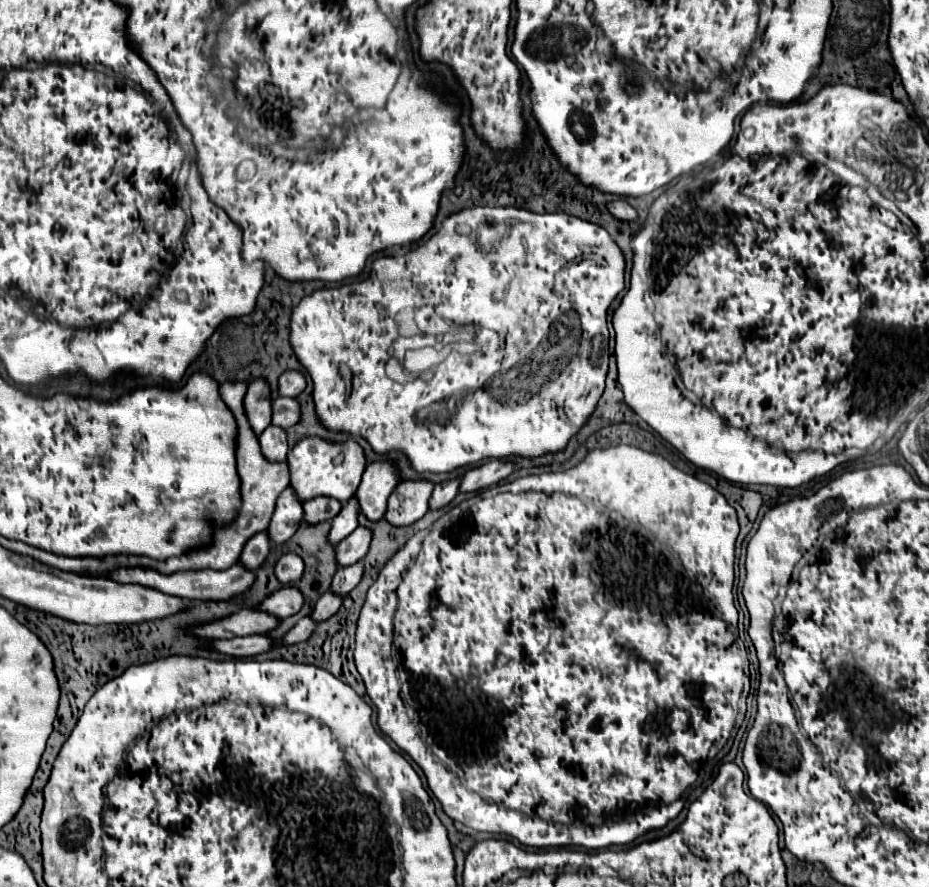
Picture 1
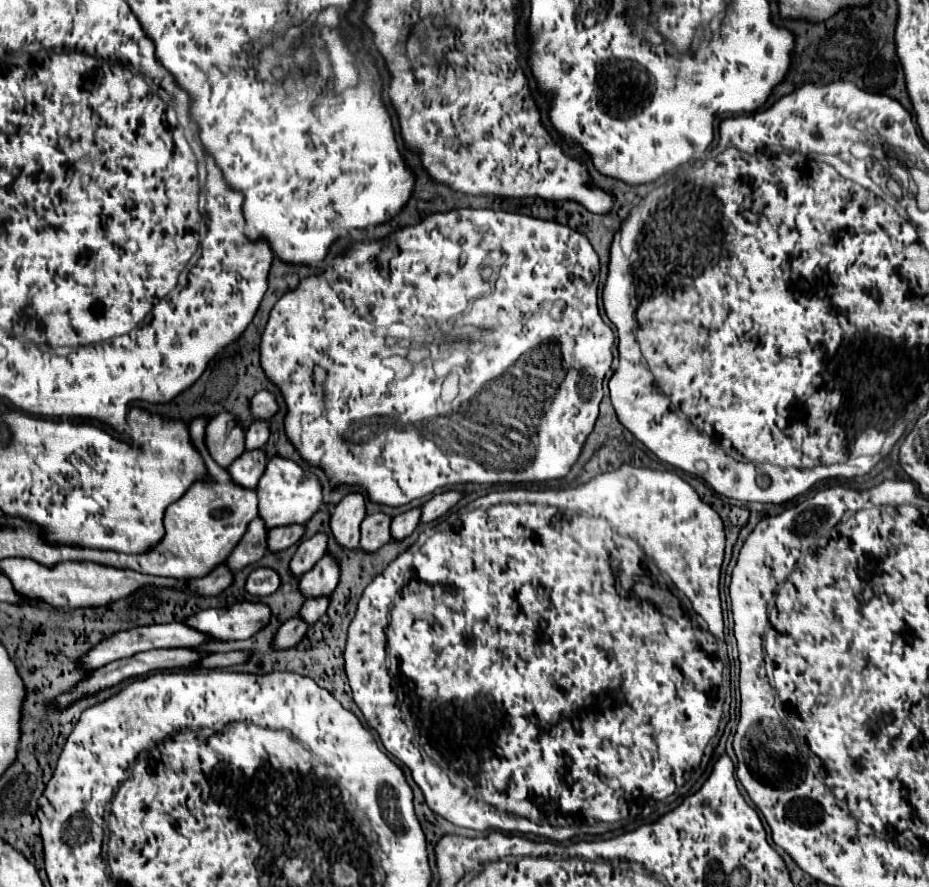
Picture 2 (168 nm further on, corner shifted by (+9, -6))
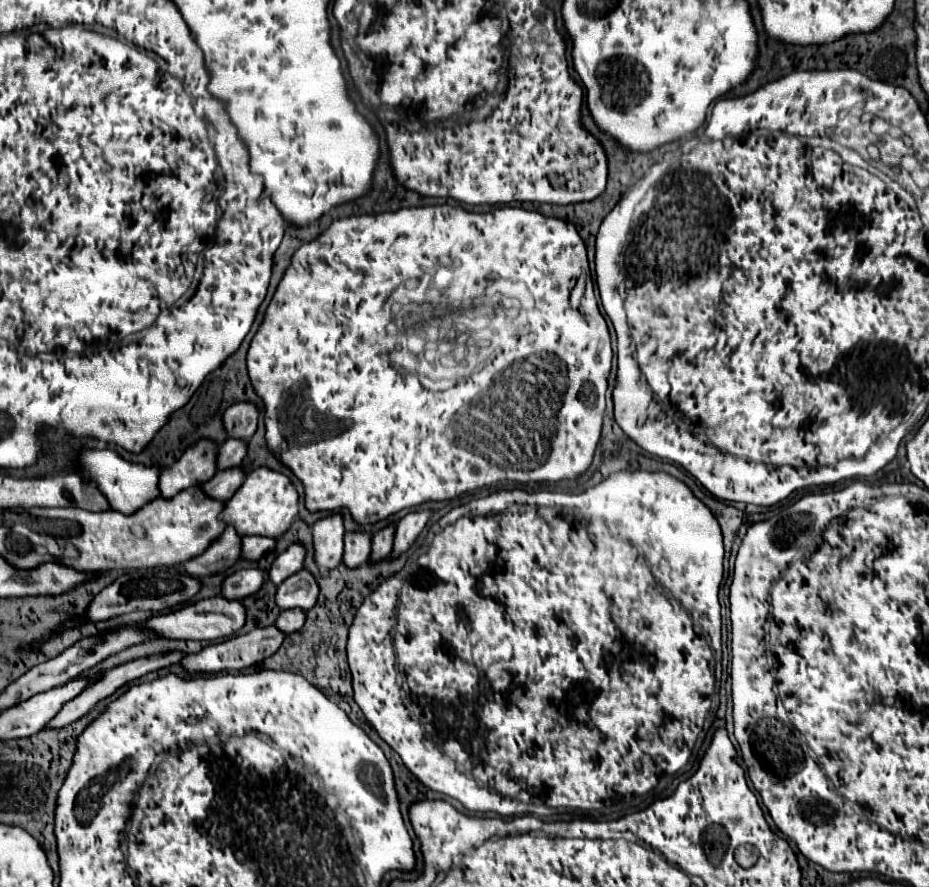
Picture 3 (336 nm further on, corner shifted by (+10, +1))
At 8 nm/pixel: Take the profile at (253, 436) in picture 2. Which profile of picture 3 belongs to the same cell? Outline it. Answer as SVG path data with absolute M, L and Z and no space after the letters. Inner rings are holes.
M228 438L228 440L220 446L220 454L218 454L218 470L226 470L226 468L238 466L238 464L242 462L242 458L246 456L246 448L248 448L248 442Z

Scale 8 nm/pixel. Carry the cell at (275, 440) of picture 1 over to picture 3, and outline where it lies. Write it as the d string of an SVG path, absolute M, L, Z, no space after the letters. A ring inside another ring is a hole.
M240 466L218 470L214 478L210 478L208 482L202 484L202 490L212 498L230 500L232 494L242 486L244 478L246 478L246 472Z

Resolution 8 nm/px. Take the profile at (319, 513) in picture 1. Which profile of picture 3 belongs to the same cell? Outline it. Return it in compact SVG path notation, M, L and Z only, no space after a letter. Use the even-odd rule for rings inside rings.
M244 536L242 540L242 558L246 560L260 560L264 554L272 552L276 548L276 538L266 538L266 536Z

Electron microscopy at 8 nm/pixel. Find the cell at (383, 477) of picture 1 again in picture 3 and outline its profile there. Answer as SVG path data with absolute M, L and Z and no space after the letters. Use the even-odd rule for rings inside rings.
M330 514L312 526L316 562L322 568L336 568L344 556L344 518Z

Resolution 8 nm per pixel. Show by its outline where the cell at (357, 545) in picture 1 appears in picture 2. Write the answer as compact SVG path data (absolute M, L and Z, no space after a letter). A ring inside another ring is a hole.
M325 555L321 561L317 561L317 565L311 571L303 573L297 587L307 599L327 597L337 587L337 561Z

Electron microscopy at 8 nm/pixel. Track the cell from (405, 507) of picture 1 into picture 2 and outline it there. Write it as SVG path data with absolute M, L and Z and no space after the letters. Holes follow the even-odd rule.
M375 513L375 515L369 515L363 519L361 541L359 541L359 549L363 553L377 553L385 543L391 541L389 521L391 521L391 517L383 515L383 513Z

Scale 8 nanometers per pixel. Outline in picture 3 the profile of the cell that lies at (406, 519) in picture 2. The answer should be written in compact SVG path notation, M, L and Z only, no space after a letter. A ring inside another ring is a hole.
M390 524L382 530L378 530L372 538L372 554L370 560L382 560L392 552L394 546L394 532L396 532L396 524Z

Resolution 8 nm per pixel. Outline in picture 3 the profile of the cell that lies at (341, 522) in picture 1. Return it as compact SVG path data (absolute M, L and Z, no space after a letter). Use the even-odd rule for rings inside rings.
M294 542L288 546L286 552L282 552L272 568L270 568L270 580L274 584L280 584L284 582L288 576L296 574L300 568L304 568L304 558L306 558L306 548L302 542Z

